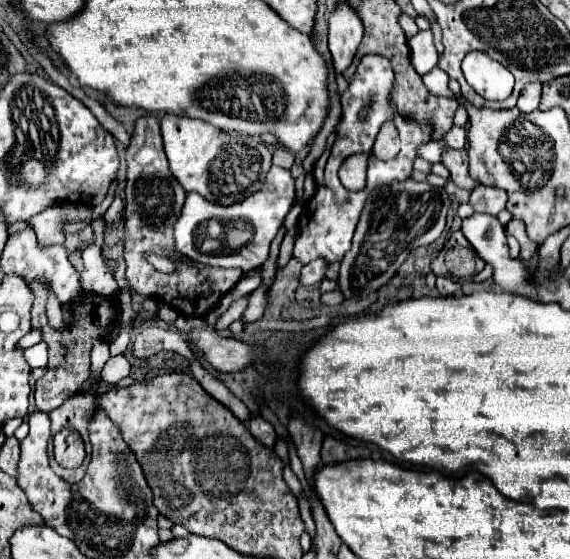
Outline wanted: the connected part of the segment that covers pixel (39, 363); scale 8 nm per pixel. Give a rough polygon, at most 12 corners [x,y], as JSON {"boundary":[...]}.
{"boundary":[[47,344],[27,348],[25,360],[31,368],[47,366]]}

